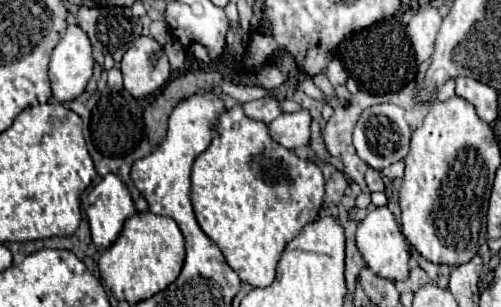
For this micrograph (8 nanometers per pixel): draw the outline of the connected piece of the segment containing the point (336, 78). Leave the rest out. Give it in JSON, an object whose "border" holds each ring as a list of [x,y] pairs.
{"border":[[[337,56],[328,64],[326,76],[333,86],[345,85],[349,75]]]}

